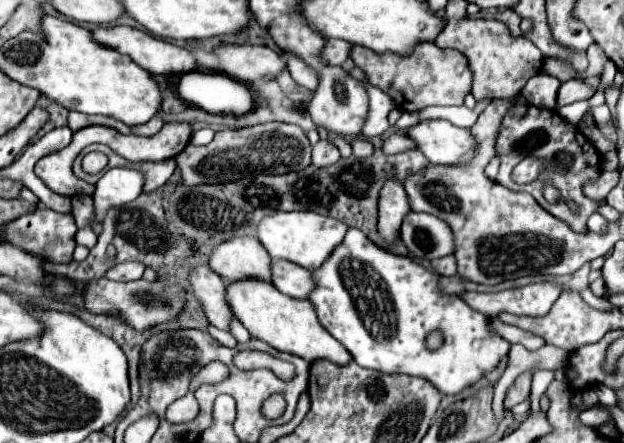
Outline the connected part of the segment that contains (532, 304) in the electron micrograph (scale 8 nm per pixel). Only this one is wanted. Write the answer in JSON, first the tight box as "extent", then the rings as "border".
{"extent":[459,283,561,317],"border":[[[533,283],[519,289],[507,289],[497,293],[461,293],[459,297],[465,299],[469,307],[487,317],[497,317],[497,313],[501,311],[543,317],[559,295],[561,285],[557,283]]]}

